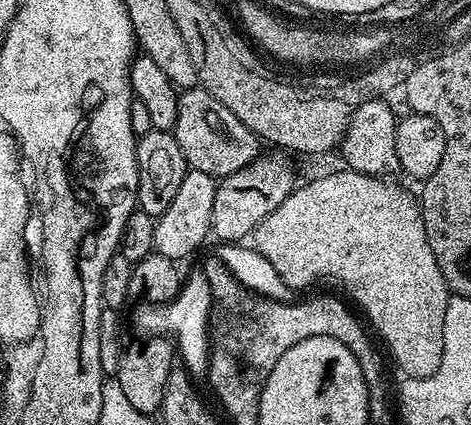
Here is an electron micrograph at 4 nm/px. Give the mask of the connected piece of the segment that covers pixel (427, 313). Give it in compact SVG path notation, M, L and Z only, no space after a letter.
M340 171L329 172L302 188L301 185L294 187L267 218L259 222L251 237L252 243L259 254L275 266L276 273L289 288L300 290L324 276L338 280L353 295L352 303L363 316L365 311L364 319L377 327L376 335L385 339L394 362L405 371L406 377L435 374L443 358L443 314L447 314L451 293L439 270L439 262L435 262L435 254L431 254L418 201L414 197L412 200L399 185L392 184L392 179Z

